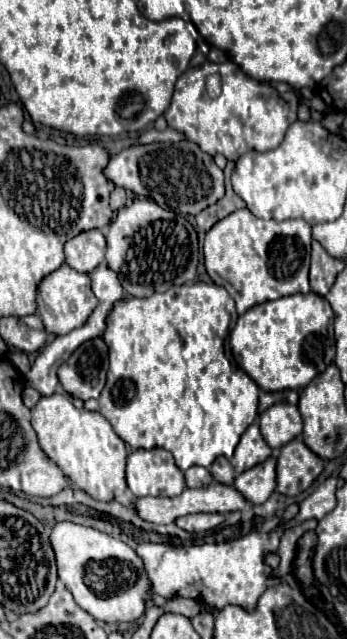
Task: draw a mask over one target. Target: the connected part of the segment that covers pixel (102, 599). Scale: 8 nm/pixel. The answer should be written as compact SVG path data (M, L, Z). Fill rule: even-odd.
M63 521L63 523L57 523L53 527L51 545L53 545L55 557L57 557L59 579L71 591L71 595L75 597L75 603L81 609L85 609L89 615L93 615L95 619L105 621L105 623L133 623L145 613L145 601L151 595L149 575L145 575L143 559L125 541L107 533L101 533L97 529L91 529L91 527Z

